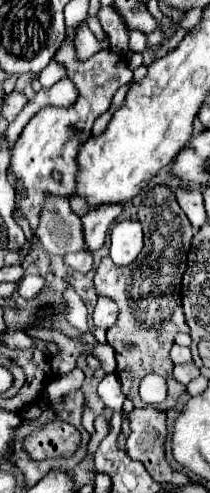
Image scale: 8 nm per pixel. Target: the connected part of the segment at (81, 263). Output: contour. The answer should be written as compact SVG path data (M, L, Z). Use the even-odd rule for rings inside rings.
M90 252L69 253L64 257L64 261L66 266L70 266L70 268L82 272L82 274L86 274L92 268L92 254ZM70 256L71 264L67 264L70 263Z

